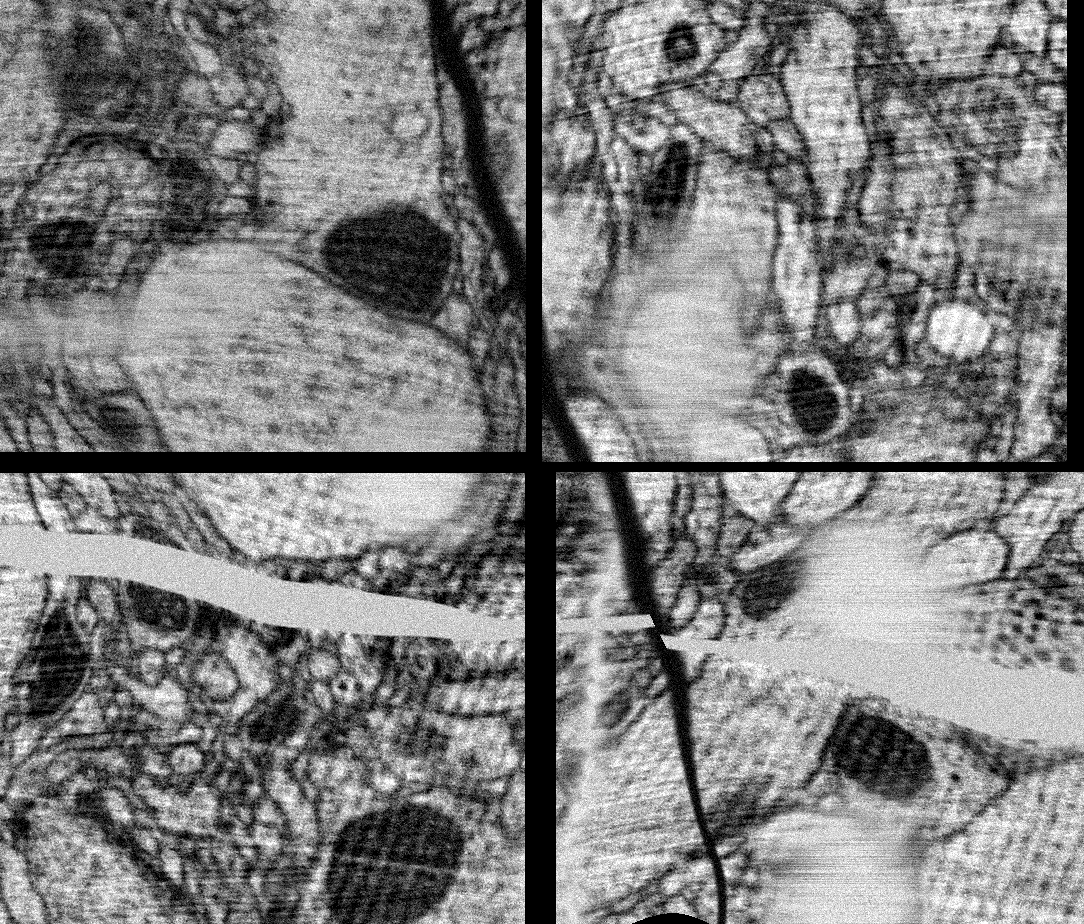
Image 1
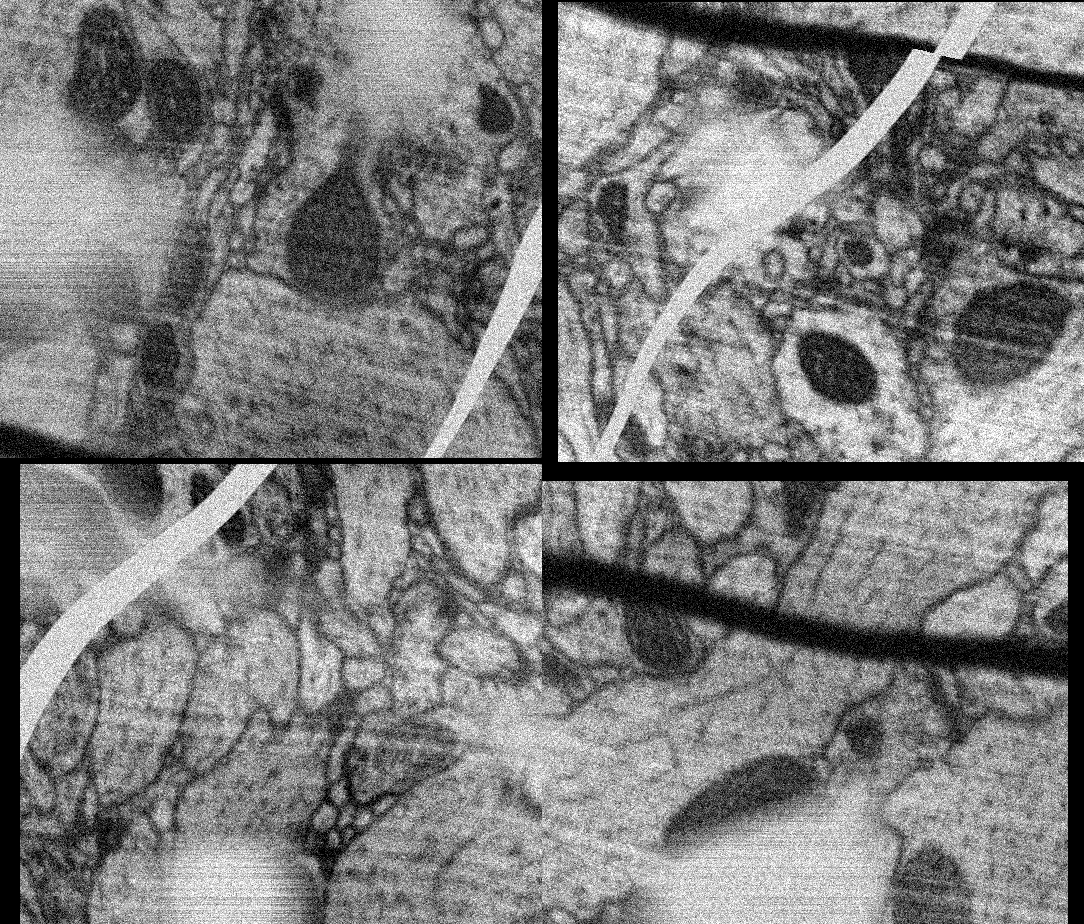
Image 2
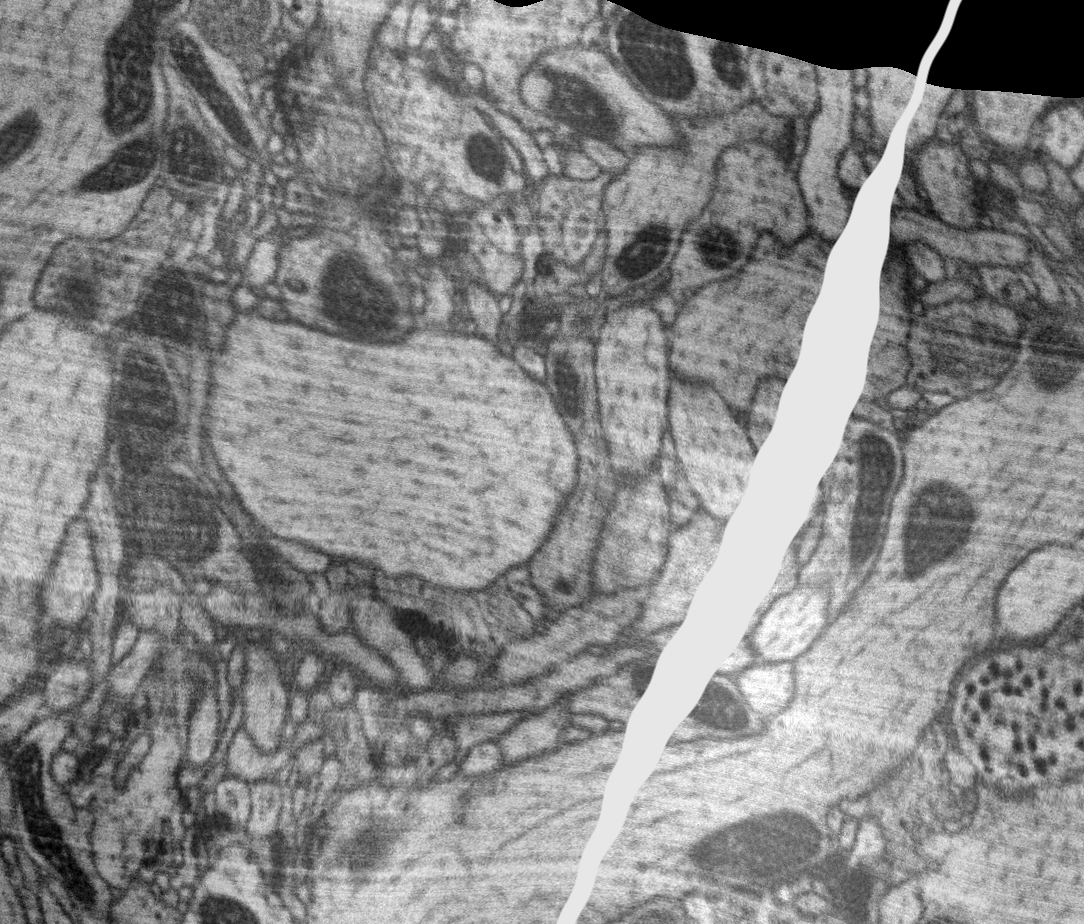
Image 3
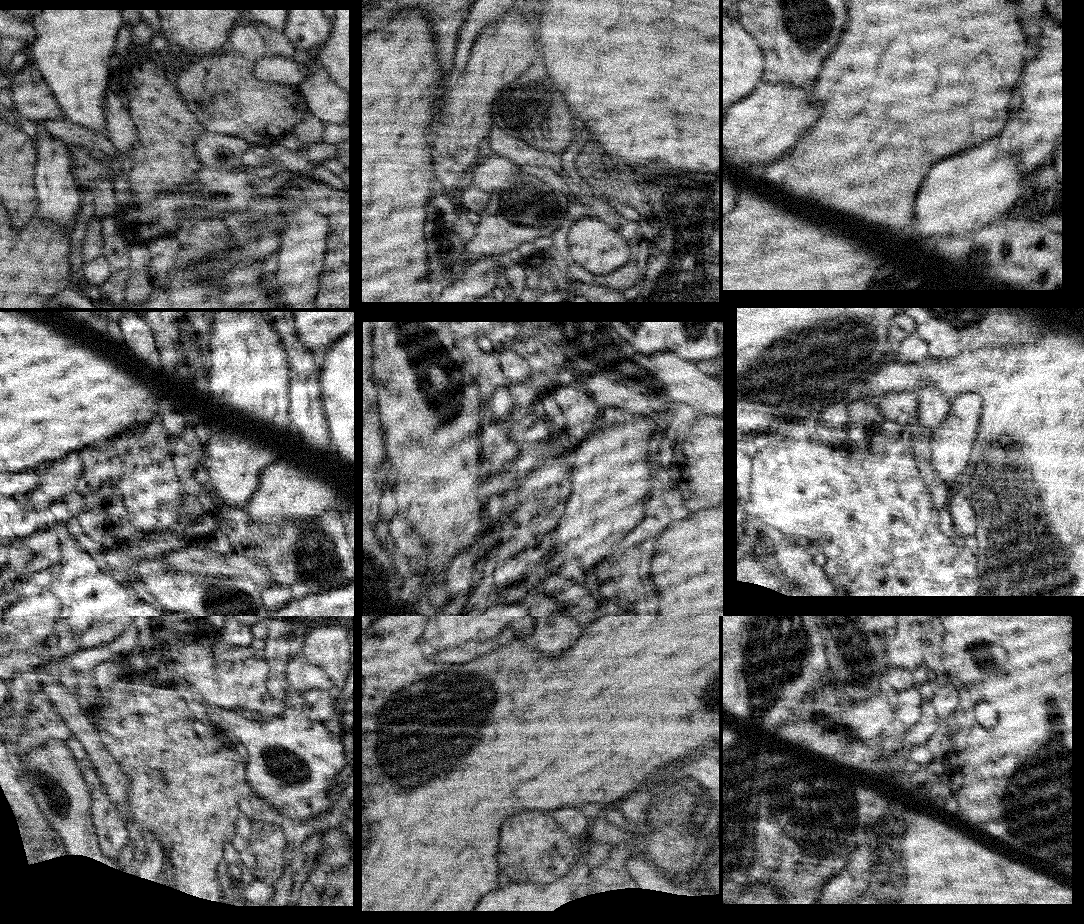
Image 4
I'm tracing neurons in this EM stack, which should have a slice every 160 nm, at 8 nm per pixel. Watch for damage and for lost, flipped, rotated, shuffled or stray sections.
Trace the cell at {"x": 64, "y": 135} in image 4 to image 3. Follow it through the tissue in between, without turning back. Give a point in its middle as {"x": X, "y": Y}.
{"x": 923, "y": 260}

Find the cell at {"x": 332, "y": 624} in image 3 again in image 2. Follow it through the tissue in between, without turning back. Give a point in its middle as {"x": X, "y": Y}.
{"x": 976, "y": 115}

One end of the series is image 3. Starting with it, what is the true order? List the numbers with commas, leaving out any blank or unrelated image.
3, 2, 4, 1

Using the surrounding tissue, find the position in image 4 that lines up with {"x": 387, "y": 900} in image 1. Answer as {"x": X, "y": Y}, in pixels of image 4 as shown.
{"x": 425, "y": 761}

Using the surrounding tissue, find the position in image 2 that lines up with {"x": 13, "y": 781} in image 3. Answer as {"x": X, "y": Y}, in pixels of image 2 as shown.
{"x": 596, "y": 203}

